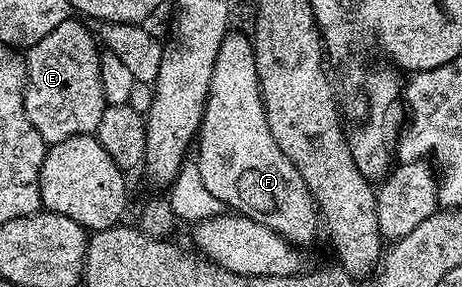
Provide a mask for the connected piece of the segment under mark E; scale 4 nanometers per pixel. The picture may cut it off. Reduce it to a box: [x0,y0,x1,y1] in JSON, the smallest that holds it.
[24,16,106,144]

